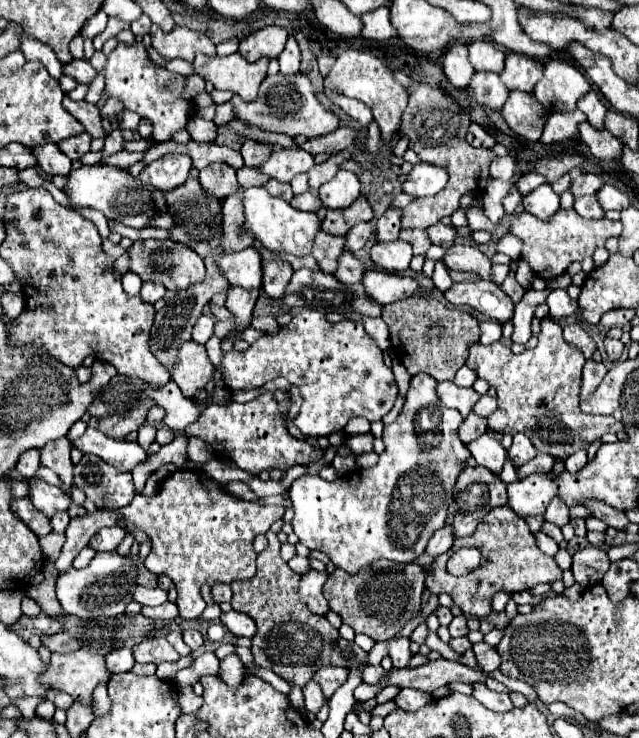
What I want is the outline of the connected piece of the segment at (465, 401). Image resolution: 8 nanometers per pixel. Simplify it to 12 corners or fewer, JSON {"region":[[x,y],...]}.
{"region":[[440,382],[436,394],[448,408],[464,418],[472,412],[480,394],[474,388],[458,388]]}

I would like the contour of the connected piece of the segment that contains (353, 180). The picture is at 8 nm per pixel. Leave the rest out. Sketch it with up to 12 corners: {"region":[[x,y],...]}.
{"region":[[340,170],[318,192],[326,208],[346,208],[360,196],[354,172]]}

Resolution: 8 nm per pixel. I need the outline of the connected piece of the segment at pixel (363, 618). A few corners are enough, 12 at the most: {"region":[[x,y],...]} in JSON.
{"region":[[378,560],[336,568],[322,592],[380,642],[418,616],[424,570]]}

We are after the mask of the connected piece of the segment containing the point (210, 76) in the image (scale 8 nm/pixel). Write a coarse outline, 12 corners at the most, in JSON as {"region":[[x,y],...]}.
{"region":[[196,54],[194,74],[244,102],[256,98],[268,58]]}

